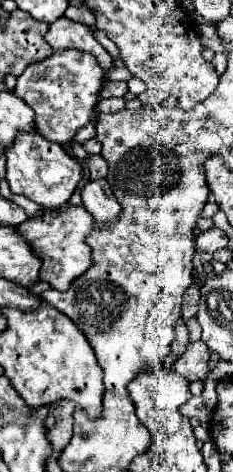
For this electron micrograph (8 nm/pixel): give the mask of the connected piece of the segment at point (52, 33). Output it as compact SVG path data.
M61 16L59 20L55 20L51 26L49 26L49 32L45 34L45 40L47 44L57 52L61 50L69 50L69 48L75 48L75 50L83 50L83 52L89 52L95 56L97 64L109 72L113 68L113 58L109 56L109 52L93 38L93 32L91 28L87 28L85 24L77 24L77 22L71 22L67 20L65 16Z

